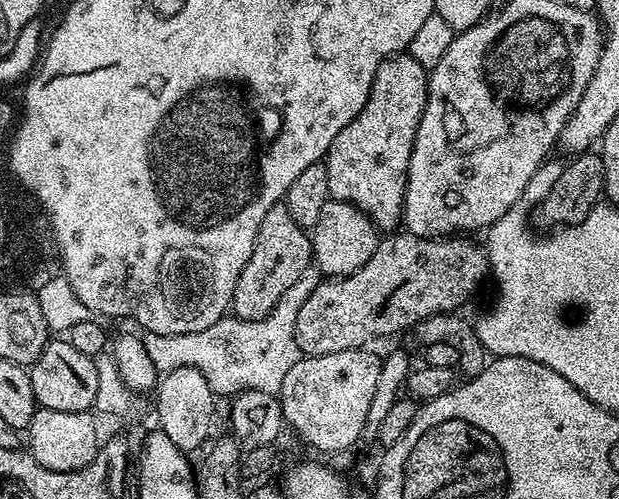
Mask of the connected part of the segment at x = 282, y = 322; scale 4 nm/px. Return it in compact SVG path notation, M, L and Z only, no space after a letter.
M311 263L303 269L303 276L279 297L275 309L262 318L241 319L226 315L207 329L189 334L169 335L147 331L141 337L144 349L159 373L185 367L203 373L214 396L232 397L245 390L278 394L288 370L303 358L295 341L295 322L303 302L307 301L322 278L317 265Z

